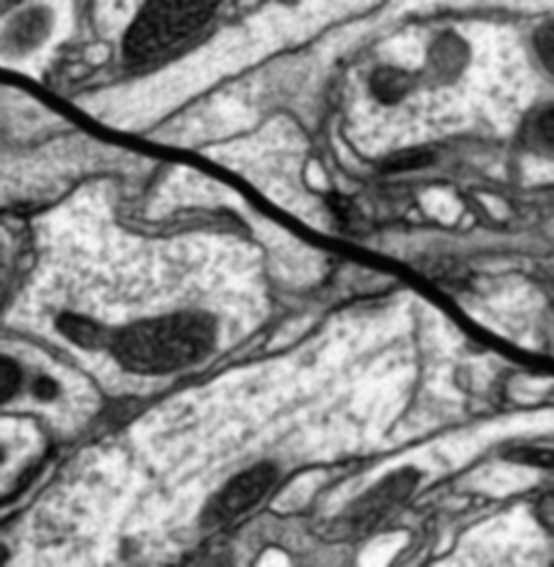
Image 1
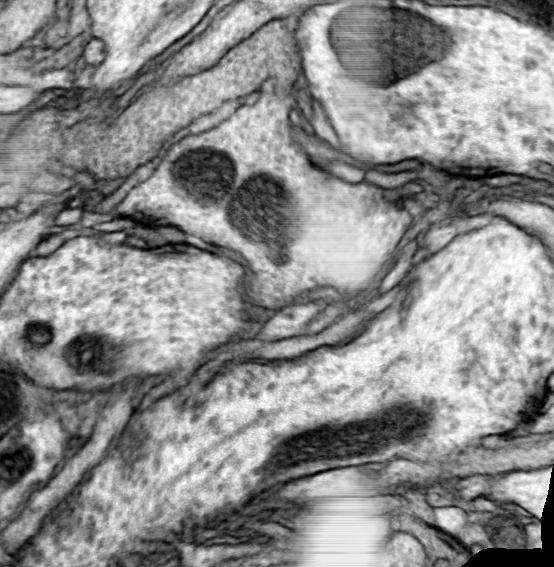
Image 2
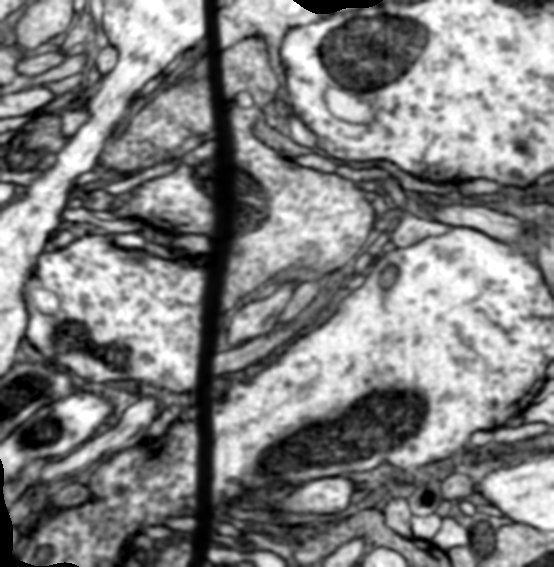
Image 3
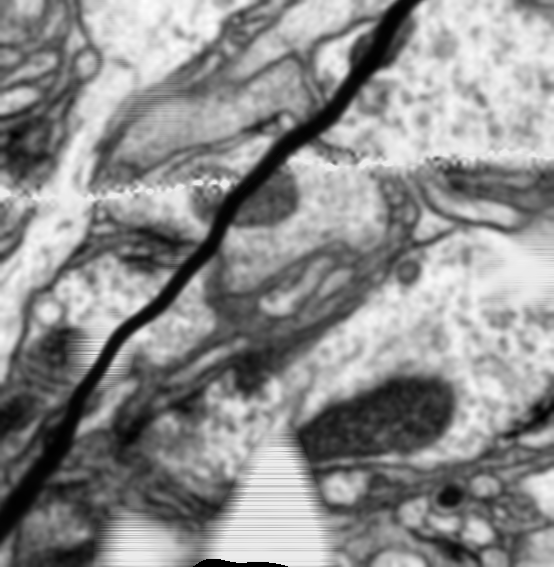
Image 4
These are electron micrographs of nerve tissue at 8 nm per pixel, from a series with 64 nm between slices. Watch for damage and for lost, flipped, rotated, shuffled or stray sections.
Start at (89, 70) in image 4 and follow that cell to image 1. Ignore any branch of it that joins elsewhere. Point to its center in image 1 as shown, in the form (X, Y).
(97, 54)

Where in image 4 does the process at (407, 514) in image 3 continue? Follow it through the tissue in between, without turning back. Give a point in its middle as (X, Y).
(410, 515)

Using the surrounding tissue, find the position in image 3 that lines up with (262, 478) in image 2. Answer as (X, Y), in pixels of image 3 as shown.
(239, 488)

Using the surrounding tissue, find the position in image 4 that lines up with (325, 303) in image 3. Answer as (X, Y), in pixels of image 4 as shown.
(350, 292)

